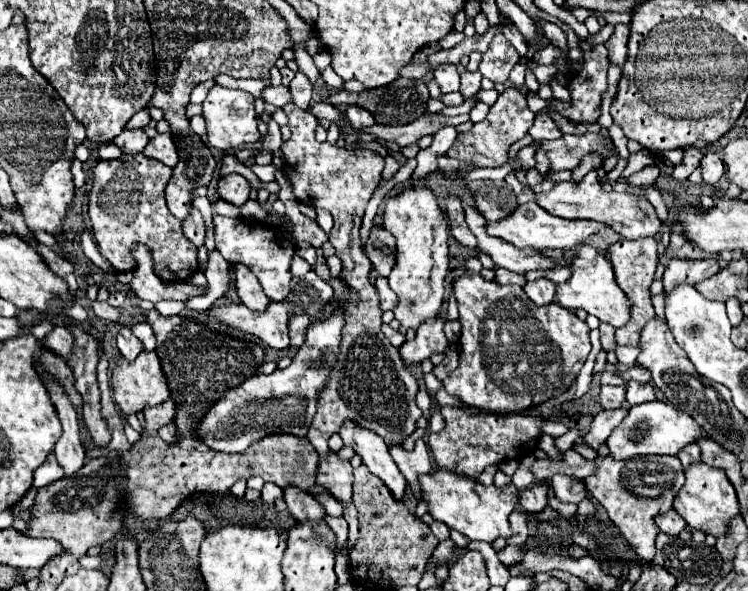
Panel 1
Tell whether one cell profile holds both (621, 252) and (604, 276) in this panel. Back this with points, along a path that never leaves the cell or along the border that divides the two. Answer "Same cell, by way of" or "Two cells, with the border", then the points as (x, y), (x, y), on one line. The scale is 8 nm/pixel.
Two cells, with the border (607, 256), (614, 268), (618, 285), (629, 297), (631, 303), (630, 322), (626, 323), (624, 327), (616, 329)

